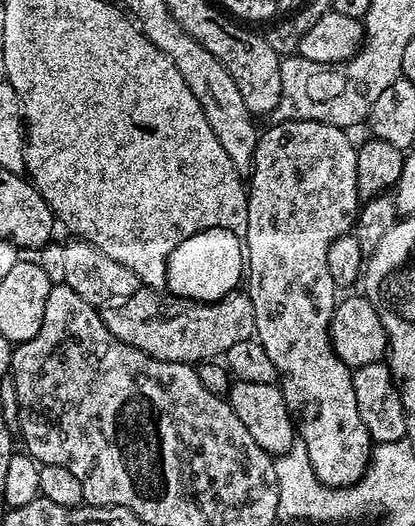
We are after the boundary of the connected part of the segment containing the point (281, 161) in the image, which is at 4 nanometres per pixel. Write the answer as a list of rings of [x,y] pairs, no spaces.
[[[281,121],[272,123],[272,126],[261,132],[256,150],[254,151],[254,163],[250,174],[250,184],[247,186],[248,195],[248,226],[244,247],[246,250],[246,292],[252,300],[254,307],[254,319],[256,320],[255,340],[260,342],[266,355],[270,357],[270,363],[274,363],[278,374],[278,384],[284,393],[288,404],[288,410],[292,412],[293,418],[298,426],[301,444],[306,447],[310,463],[316,477],[326,486],[332,488],[344,488],[354,485],[363,480],[368,466],[371,464],[372,440],[368,428],[362,423],[362,417],[358,415],[358,399],[354,399],[354,383],[352,382],[352,370],[346,363],[338,359],[338,355],[332,349],[332,313],[338,304],[338,286],[334,279],[330,279],[330,271],[326,267],[326,251],[332,241],[345,236],[355,226],[356,215],[362,204],[356,186],[358,167],[356,166],[357,146],[352,145],[345,130],[339,129],[337,125],[327,125],[317,121]]]

